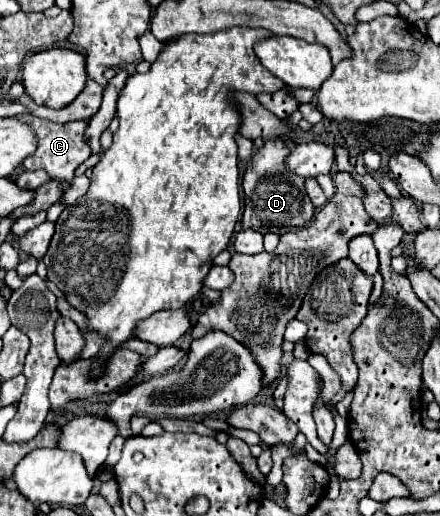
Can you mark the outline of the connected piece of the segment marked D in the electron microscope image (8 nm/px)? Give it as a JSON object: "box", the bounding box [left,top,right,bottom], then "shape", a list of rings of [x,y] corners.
{"box":[241,140,315,230],"shape":[[[267,140],[265,146],[259,148],[245,166],[243,174],[245,210],[241,220],[243,230],[301,228],[313,218],[315,208],[311,210],[311,200],[305,192],[305,178],[285,172],[285,156],[289,156],[289,152],[291,150],[281,140]]]}

